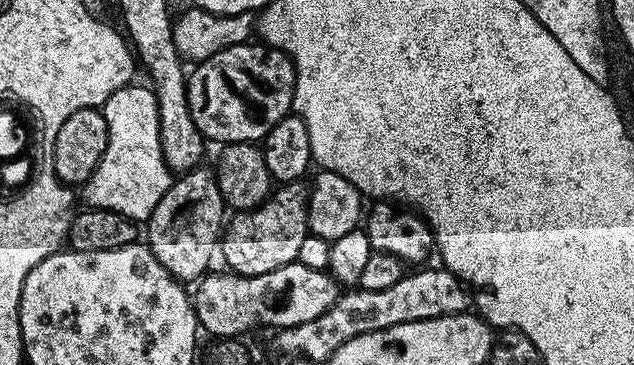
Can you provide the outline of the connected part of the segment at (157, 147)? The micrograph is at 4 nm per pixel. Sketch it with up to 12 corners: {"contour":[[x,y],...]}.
{"contour":[[155,91],[103,103],[88,207],[150,219],[173,179]]}

